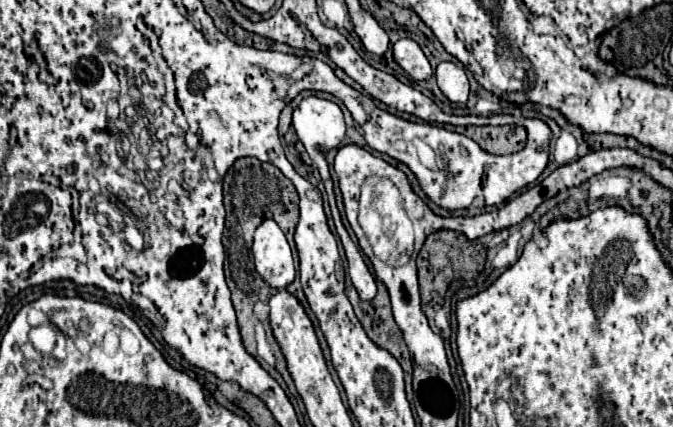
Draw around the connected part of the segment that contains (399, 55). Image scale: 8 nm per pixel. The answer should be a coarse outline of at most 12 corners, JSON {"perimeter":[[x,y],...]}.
{"perimeter":[[411,39],[395,43],[395,61],[415,79],[431,79],[431,65]]}

